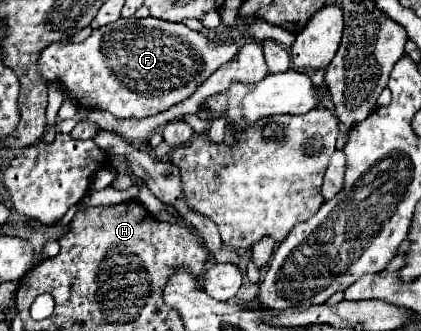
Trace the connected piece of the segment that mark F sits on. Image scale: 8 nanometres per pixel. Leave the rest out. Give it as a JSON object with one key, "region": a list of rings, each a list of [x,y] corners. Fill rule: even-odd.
{"region":[[[120,18],[102,28],[96,28],[84,42],[54,42],[42,50],[38,58],[38,72],[42,82],[58,82],[58,86],[76,100],[80,108],[86,110],[106,110],[120,120],[126,118],[144,118],[154,116],[170,106],[192,96],[198,86],[202,86],[214,70],[226,64],[232,54],[238,52],[236,44],[222,46],[214,40],[208,40],[200,32],[190,30],[184,24],[172,24],[158,18]]]}

